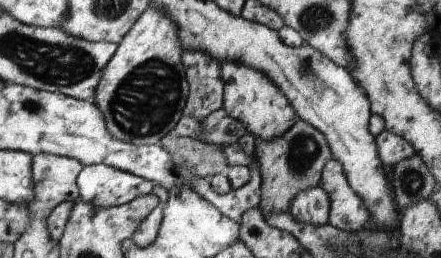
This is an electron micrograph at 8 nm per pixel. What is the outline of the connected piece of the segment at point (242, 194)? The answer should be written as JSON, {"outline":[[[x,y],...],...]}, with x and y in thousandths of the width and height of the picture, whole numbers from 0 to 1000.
{"outline":[[[583,647],[569,651],[569,694],[560,717],[515,752],[488,748],[474,702],[460,690],[433,694],[429,717],[506,837],[528,849],[537,868],[546,864],[560,818],[587,806],[592,787],[594,690]]]}

